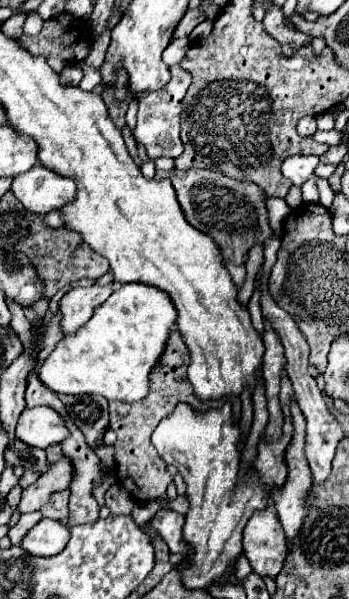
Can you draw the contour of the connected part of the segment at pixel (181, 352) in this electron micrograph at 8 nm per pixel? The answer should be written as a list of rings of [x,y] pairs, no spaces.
[[[173,331],[165,349],[165,355],[161,357],[161,363],[157,363],[157,367],[153,369],[151,375],[151,389],[149,395],[137,403],[125,405],[125,403],[109,403],[109,415],[111,415],[111,423],[109,427],[117,433],[117,441],[115,441],[115,475],[117,481],[137,499],[143,503],[153,503],[159,501],[161,505],[165,505],[167,499],[167,485],[173,481],[167,475],[167,465],[165,461],[157,455],[157,449],[151,443],[151,433],[153,429],[159,425],[159,421],[169,415],[179,403],[187,403],[191,405],[195,411],[205,409],[205,403],[197,403],[195,395],[193,395],[193,387],[187,379],[187,367],[191,363],[191,355],[189,349],[185,347],[179,331]]]

